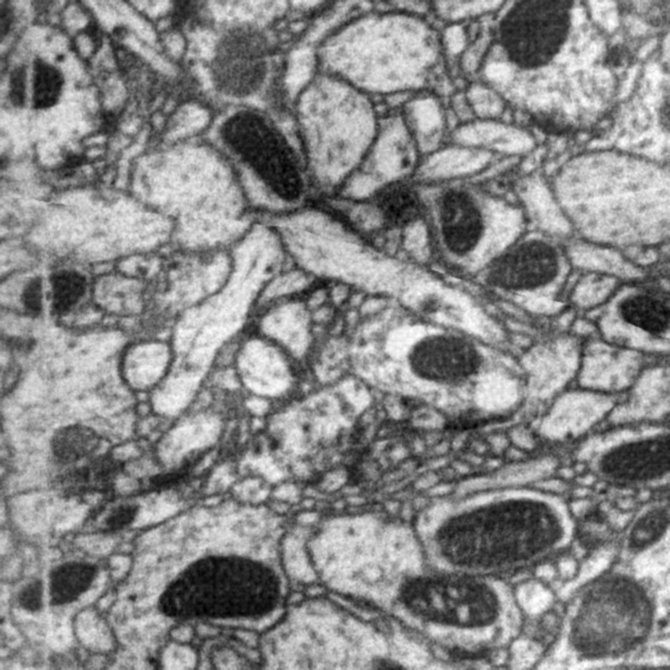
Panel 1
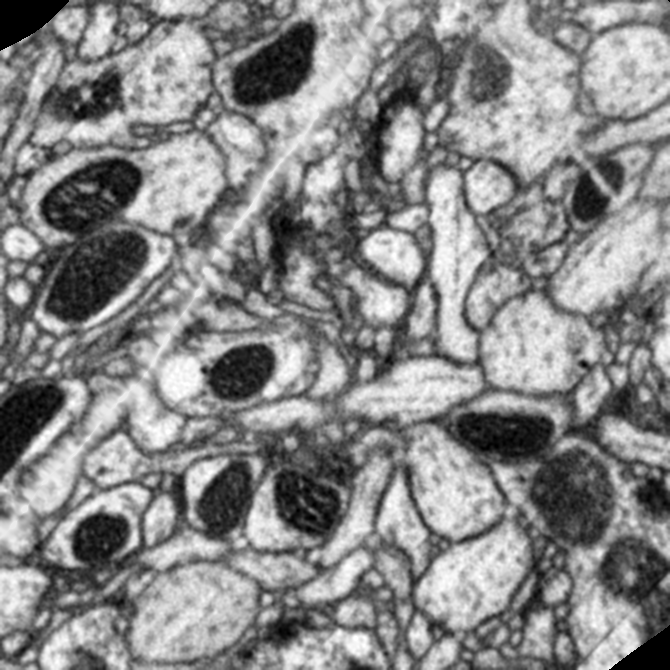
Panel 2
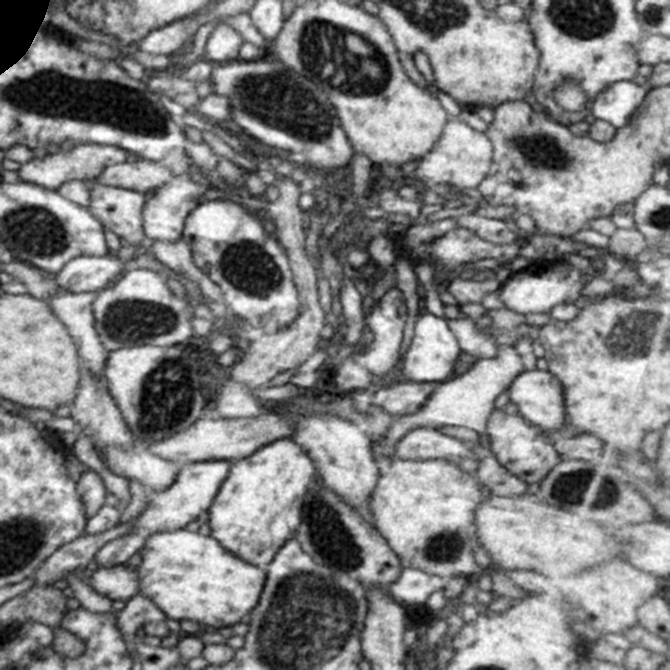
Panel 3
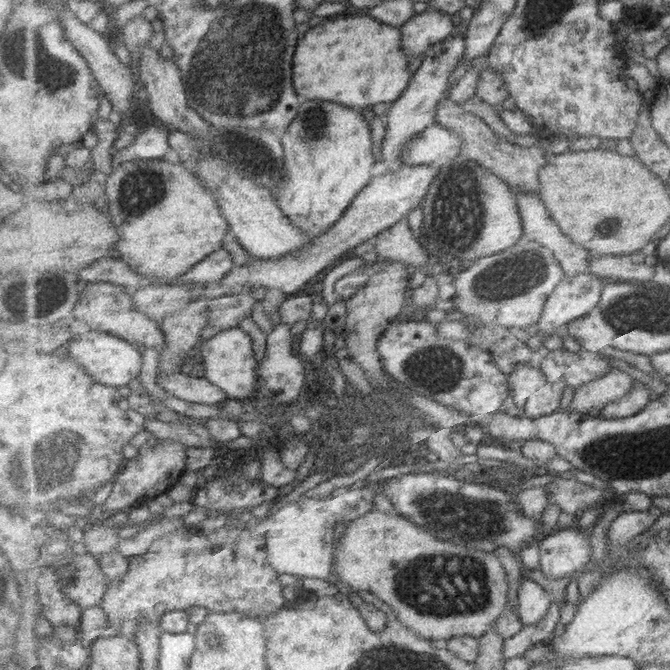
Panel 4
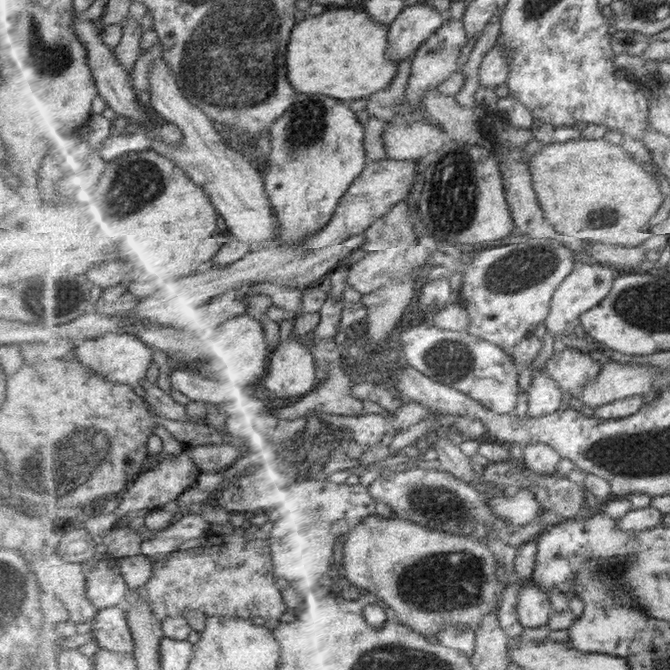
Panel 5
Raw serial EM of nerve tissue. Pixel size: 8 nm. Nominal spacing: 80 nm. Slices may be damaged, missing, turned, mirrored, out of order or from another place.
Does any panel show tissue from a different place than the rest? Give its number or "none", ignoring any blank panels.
none

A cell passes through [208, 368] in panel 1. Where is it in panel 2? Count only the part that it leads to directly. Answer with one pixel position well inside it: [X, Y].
[458, 248]

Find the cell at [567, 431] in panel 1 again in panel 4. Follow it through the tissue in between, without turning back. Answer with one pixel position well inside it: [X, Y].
[617, 384]

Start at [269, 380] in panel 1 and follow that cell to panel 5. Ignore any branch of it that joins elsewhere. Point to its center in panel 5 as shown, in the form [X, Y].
[240, 346]

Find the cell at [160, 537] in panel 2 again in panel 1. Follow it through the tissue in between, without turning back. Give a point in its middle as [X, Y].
[593, 290]

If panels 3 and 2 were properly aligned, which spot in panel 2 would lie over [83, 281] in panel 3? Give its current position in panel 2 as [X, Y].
[168, 522]

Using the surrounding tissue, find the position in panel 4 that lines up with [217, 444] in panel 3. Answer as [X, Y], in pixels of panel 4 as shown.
[393, 192]

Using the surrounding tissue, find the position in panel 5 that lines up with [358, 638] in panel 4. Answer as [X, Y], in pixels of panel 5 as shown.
[358, 637]

